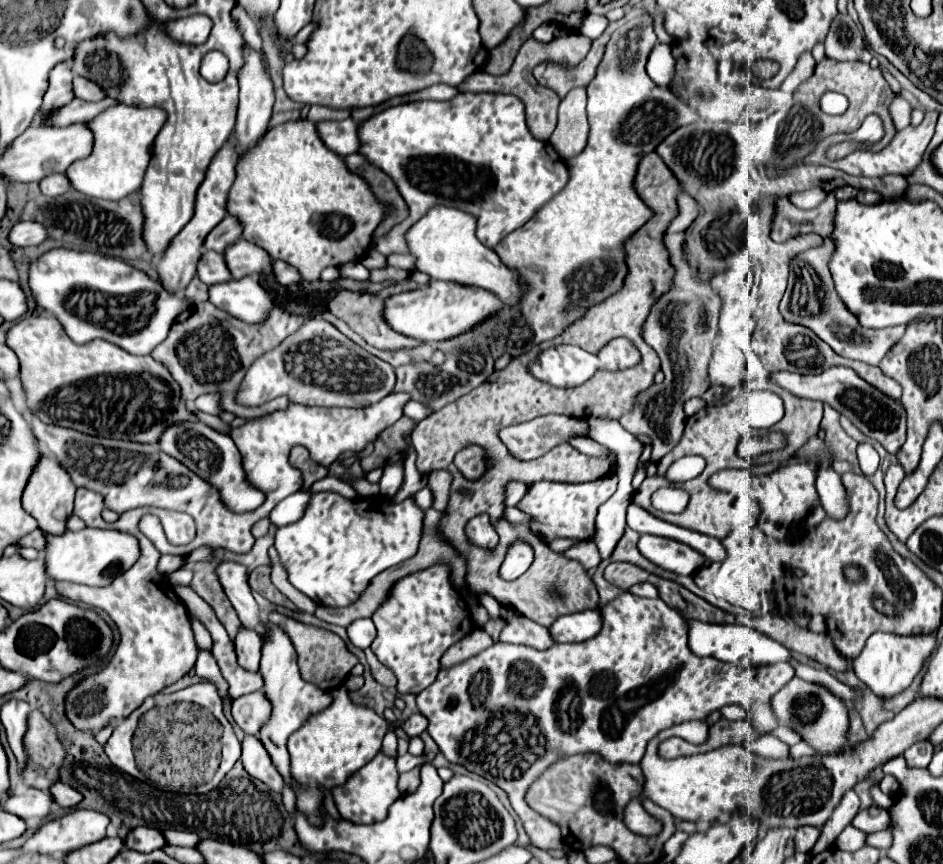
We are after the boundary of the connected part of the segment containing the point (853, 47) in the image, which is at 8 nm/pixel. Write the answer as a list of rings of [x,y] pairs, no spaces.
[[[836,14],[830,22],[830,30],[826,34],[826,56],[834,60],[872,58],[872,54],[866,50],[860,26],[848,14]]]

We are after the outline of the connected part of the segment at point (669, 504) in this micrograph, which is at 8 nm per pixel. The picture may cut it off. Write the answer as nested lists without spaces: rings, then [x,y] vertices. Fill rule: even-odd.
[[[666,486],[652,494],[652,504],[654,504],[654,508],[658,508],[662,512],[678,514],[688,504],[688,492],[680,490],[678,486]]]

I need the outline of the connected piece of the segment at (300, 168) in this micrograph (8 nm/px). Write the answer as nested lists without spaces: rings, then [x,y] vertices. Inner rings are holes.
[[[288,120],[288,122],[280,124],[280,126],[270,128],[260,138],[258,144],[254,144],[252,148],[248,148],[248,152],[242,154],[242,158],[236,164],[236,170],[238,170],[238,176],[236,176],[234,186],[230,188],[226,208],[228,208],[228,214],[230,216],[234,216],[234,218],[240,220],[240,224],[242,224],[242,238],[248,240],[248,242],[252,242],[252,244],[256,244],[256,246],[260,246],[260,248],[264,248],[272,256],[272,260],[284,260],[290,266],[294,266],[300,272],[302,280],[318,280],[320,278],[320,272],[324,268],[328,268],[328,266],[340,268],[342,264],[346,264],[350,260],[356,260],[358,258],[358,252],[362,252],[370,244],[370,236],[372,236],[374,228],[384,218],[384,206],[378,200],[374,200],[372,190],[368,188],[368,184],[364,184],[364,180],[360,180],[358,176],[352,176],[352,172],[348,172],[344,168],[344,160],[338,154],[334,154],[332,150],[328,150],[324,146],[324,142],[320,142],[318,132],[316,132],[316,126],[310,120]]]

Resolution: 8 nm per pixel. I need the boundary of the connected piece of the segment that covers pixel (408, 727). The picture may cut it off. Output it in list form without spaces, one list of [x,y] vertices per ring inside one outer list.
[[[420,712],[418,714],[412,714],[408,720],[402,722],[402,730],[412,738],[412,736],[420,736],[428,726],[428,720],[426,716],[422,716]]]

